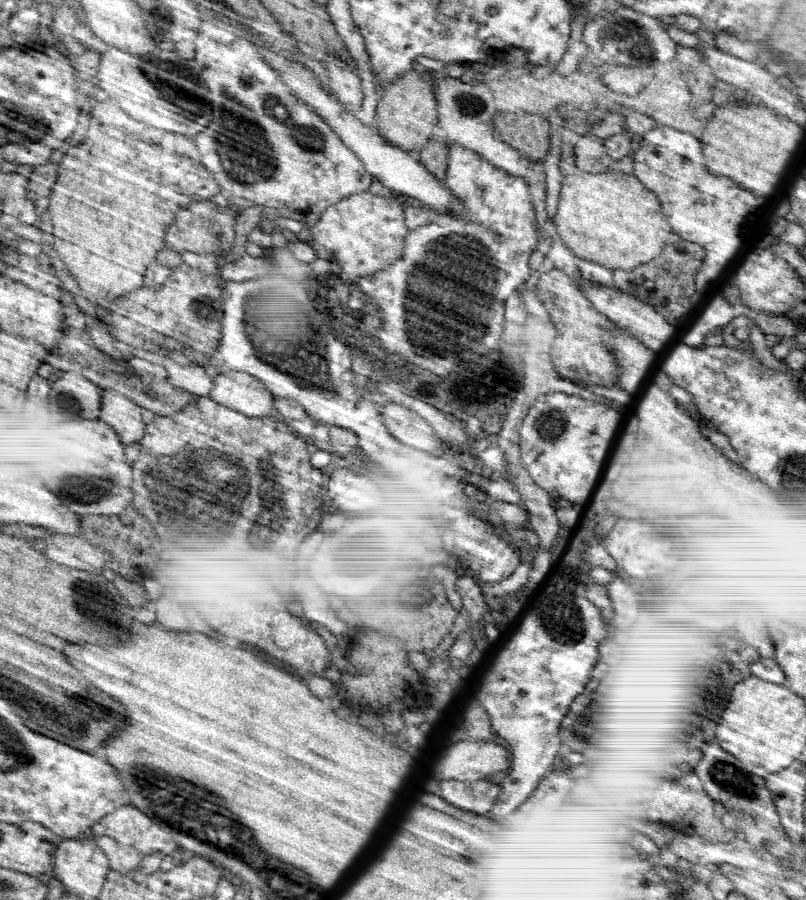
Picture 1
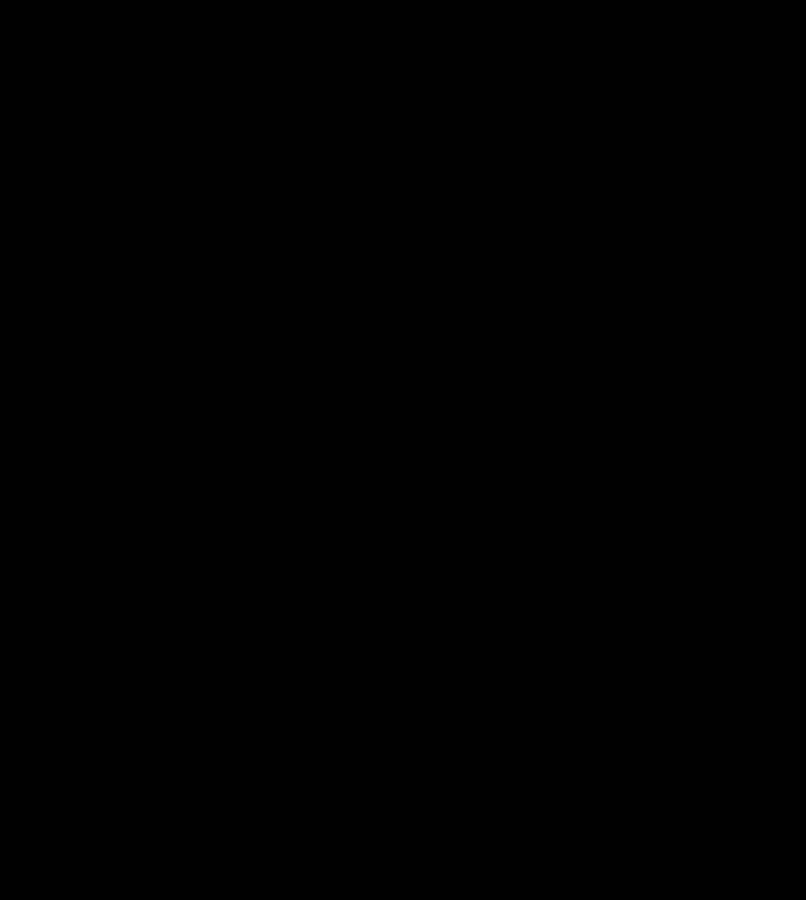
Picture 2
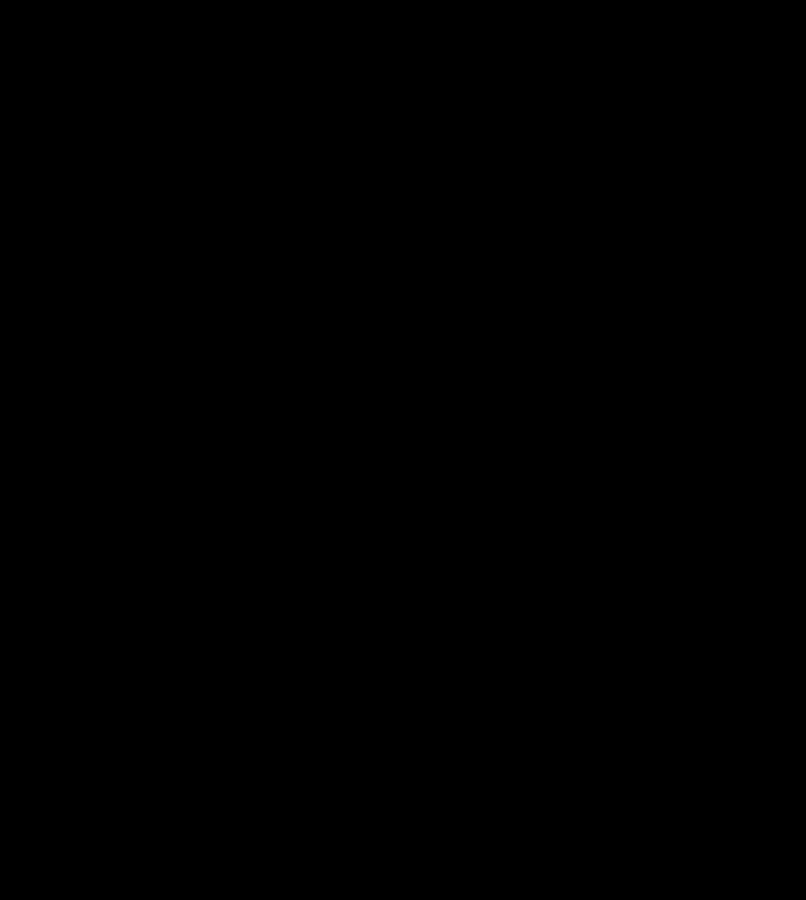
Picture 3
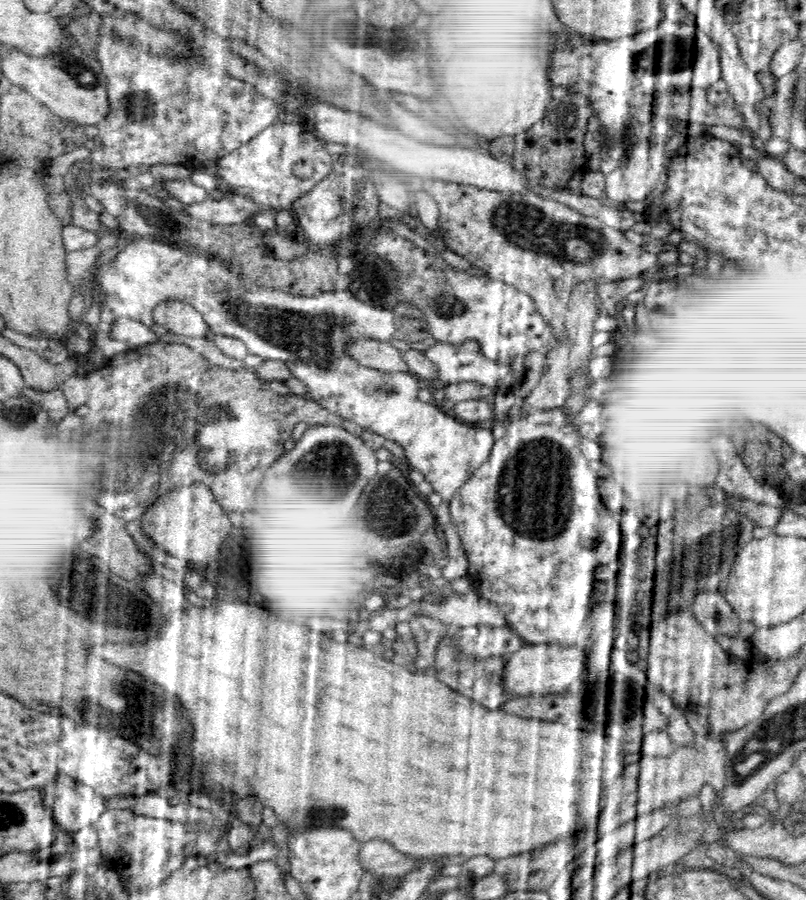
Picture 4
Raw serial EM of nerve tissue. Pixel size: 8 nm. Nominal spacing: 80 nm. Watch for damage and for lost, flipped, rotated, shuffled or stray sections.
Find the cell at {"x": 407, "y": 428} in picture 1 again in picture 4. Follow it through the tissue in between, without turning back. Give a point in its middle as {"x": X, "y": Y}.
{"x": 380, "y": 356}

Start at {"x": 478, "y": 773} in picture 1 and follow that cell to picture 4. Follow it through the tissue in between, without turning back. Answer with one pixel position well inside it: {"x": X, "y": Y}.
{"x": 547, "y": 668}

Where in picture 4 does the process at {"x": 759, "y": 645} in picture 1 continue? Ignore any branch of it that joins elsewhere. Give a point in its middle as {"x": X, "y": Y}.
{"x": 735, "y": 479}

